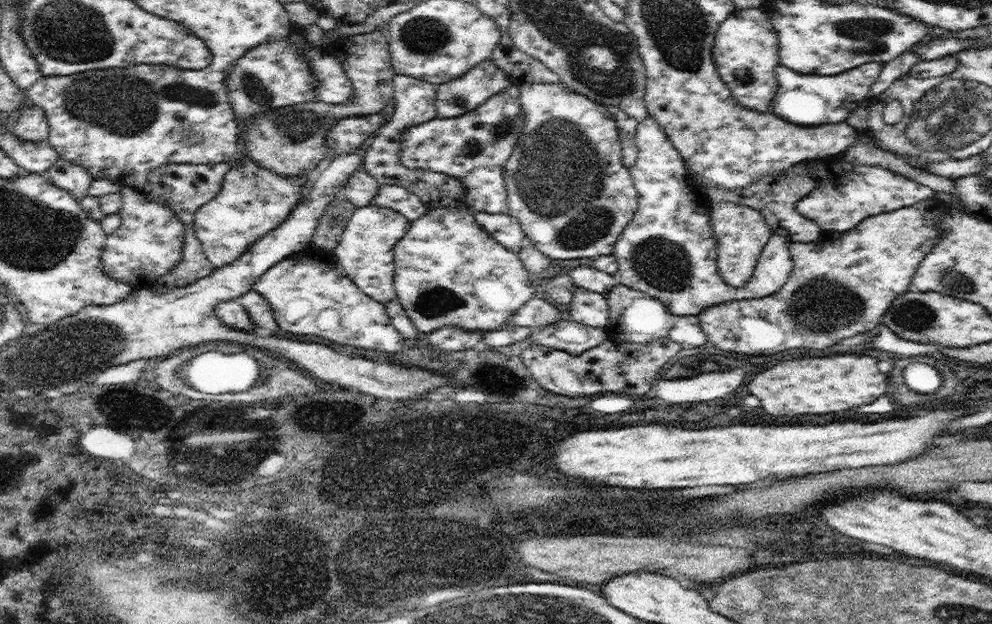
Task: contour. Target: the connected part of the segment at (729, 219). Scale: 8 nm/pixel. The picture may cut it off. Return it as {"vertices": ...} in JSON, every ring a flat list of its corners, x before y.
{"vertices":[[733,202,710,203,709,223,716,239,717,269,726,284,742,288,751,278,762,249,773,235,764,215,755,208]]}

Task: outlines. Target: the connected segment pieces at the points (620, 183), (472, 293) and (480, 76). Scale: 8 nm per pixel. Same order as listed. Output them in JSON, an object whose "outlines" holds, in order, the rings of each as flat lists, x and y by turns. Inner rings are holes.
{"outlines":[[[561,81,521,84,519,99,525,125,503,172,509,215,518,219,531,244,551,260,597,258,613,254,614,244,634,218,639,201,630,169,623,163,616,119,604,105,590,101]],[[466,204,457,207,440,208,428,206,426,212,424,212,420,218,411,221,410,228,406,231,406,234,404,234,399,242,396,242,393,261,395,266,393,285,398,302,403,306,403,309,410,317,413,325,423,336,446,325,457,326,464,330,479,330,483,332,496,330,498,326,506,326,508,325,510,317,516,314,516,311,520,310,520,308,532,298,532,294,534,294,535,291,534,281,530,277,529,272,524,268,523,262,518,258,518,253,508,250,508,248,496,242,496,239,492,238,492,236,476,222,474,211]],[[490,58,473,66,460,78,437,85,437,116,456,118,470,113,511,85,509,76]]]}

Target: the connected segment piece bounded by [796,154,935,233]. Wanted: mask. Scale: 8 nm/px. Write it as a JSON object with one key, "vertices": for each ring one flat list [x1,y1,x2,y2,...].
{"vertices":[[834,155,828,159,808,160,806,163,809,166,809,176,817,182,817,187,801,198,800,202,796,203,796,210,805,216,812,219,822,230,836,230,838,233,846,232,860,224,865,218,876,216,882,213,892,212,907,206,912,206,921,200,932,197,935,194,929,186,924,186,906,178,903,174,892,172,883,166,863,166,862,164,851,164,841,159,841,155]]}

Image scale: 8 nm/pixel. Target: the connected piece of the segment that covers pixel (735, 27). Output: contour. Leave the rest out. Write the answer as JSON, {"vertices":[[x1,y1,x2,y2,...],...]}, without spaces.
{"vertices":[[755,7,732,12,718,27,711,53,720,78,740,106,772,113,772,100,778,90,775,68,779,64,779,41,766,11]]}

